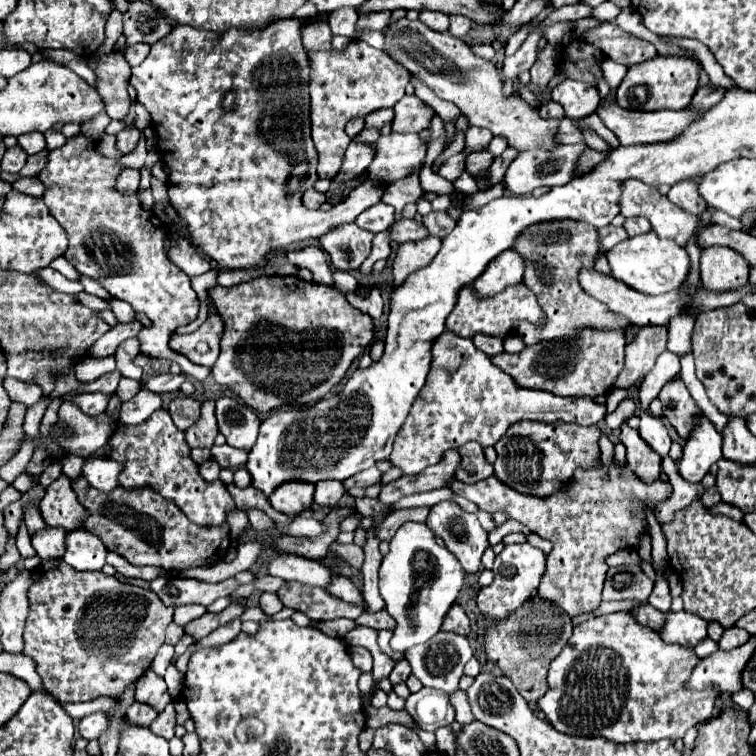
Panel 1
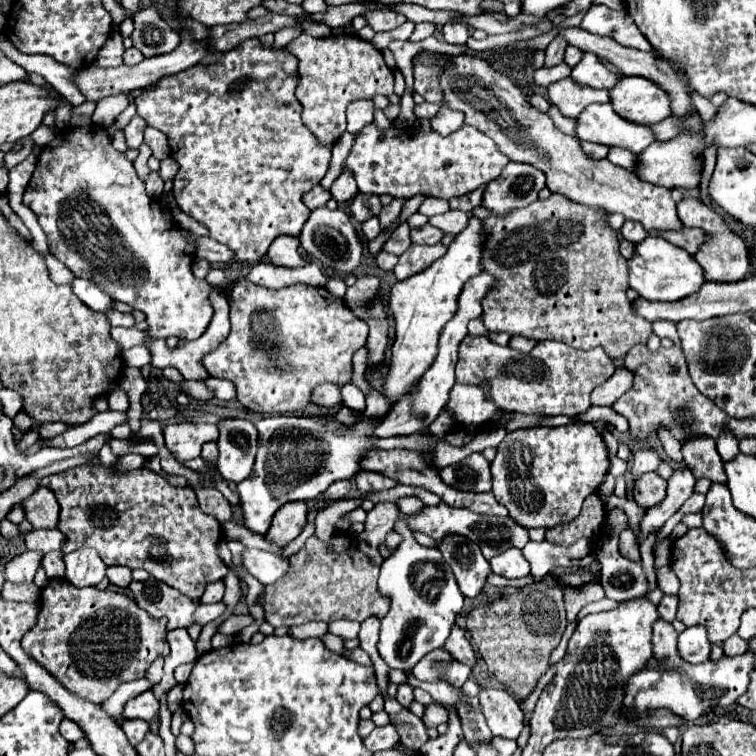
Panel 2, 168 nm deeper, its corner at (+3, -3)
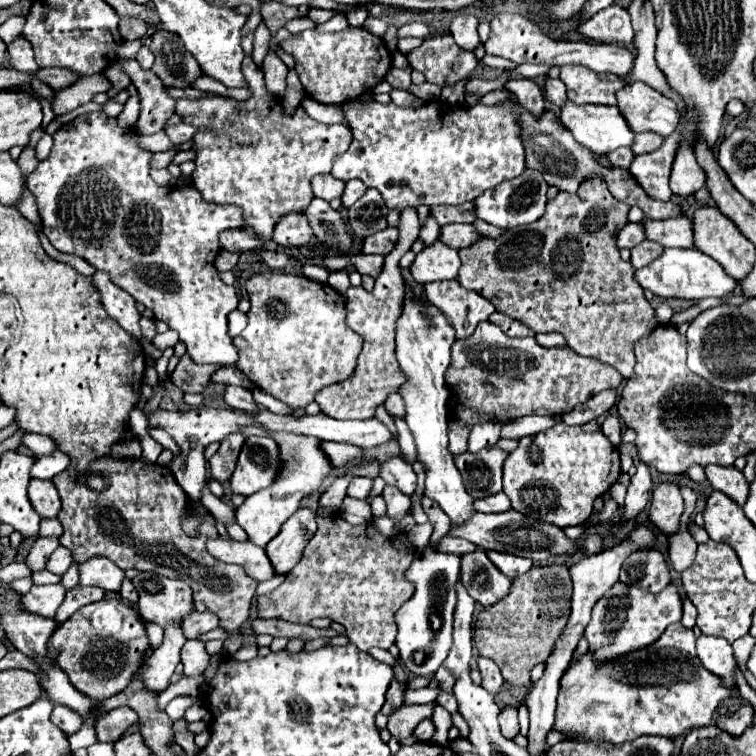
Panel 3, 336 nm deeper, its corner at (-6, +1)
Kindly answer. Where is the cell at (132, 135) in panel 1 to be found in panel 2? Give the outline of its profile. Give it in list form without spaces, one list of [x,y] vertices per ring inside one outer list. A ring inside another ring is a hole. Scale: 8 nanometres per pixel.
[[[138,115],[132,117],[132,121],[124,127],[124,133],[126,133],[126,143],[130,149],[138,149],[140,143],[144,141],[144,129],[146,129],[146,121]]]

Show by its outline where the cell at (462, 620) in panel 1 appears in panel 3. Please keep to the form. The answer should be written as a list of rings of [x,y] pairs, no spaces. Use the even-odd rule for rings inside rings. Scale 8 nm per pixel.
[[[477,657],[477,667],[483,675],[483,687],[491,693],[491,695],[497,695],[501,685],[503,685],[503,677],[501,677],[501,671],[499,667],[495,665],[495,661],[487,659],[487,657]]]

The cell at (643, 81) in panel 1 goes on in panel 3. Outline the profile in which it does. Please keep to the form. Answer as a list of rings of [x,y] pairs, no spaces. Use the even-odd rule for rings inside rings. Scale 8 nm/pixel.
[[[641,81],[619,89],[617,101],[621,115],[635,133],[657,131],[667,137],[679,123],[677,105]]]

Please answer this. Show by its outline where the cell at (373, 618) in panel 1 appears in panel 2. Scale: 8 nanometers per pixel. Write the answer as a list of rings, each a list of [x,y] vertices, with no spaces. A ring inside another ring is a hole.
[[[339,620],[329,623],[328,631],[343,639],[354,639],[358,637],[359,623],[357,621]]]

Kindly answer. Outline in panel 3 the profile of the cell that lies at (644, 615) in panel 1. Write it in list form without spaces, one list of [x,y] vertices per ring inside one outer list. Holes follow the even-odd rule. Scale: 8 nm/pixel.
[[[673,623],[665,629],[663,637],[645,649],[629,653],[627,657],[619,657],[619,661],[611,665],[593,665],[591,655],[583,655],[567,673],[561,677],[561,691],[557,697],[557,715],[553,729],[567,733],[571,739],[585,741],[609,741],[609,743],[625,743],[633,741],[641,735],[663,735],[677,737],[687,733],[689,729],[711,725],[717,707],[731,699],[735,689],[725,687],[719,677],[703,669],[701,661],[695,655],[693,631],[683,627],[681,623]]]

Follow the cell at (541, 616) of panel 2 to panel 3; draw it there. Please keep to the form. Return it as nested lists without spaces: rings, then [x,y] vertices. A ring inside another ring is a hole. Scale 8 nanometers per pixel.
[[[533,567],[525,575],[513,579],[507,597],[477,613],[473,629],[477,653],[493,659],[507,683],[527,687],[531,683],[531,669],[551,655],[555,641],[561,637],[561,631],[567,625],[569,613],[571,577],[567,573],[567,567]]]

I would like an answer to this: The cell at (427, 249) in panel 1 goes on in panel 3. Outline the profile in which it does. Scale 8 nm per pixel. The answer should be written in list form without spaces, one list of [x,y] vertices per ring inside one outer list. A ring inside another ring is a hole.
[[[435,241],[433,245],[427,245],[421,253],[417,253],[411,265],[411,275],[417,283],[425,285],[429,281],[455,279],[459,267],[461,261],[457,251],[443,245],[441,241]]]

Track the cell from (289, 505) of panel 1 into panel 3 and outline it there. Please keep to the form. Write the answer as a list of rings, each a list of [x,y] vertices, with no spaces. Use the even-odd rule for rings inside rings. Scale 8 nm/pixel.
[[[297,509],[281,527],[279,535],[273,537],[271,543],[267,543],[265,551],[271,563],[275,565],[277,573],[289,573],[299,561],[307,541],[315,535],[317,521],[315,513],[311,509]]]

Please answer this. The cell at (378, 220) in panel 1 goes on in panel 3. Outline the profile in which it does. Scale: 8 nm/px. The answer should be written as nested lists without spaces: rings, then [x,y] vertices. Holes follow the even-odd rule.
[[[387,227],[383,231],[377,231],[375,235],[371,235],[371,237],[367,237],[363,241],[363,253],[387,255],[393,249],[393,245],[395,245],[397,235],[399,235],[399,231],[395,227]]]

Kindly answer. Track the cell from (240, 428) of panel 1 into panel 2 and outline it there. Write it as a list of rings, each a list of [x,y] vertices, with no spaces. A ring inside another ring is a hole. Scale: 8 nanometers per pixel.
[[[224,419],[220,425],[218,471],[230,483],[242,483],[256,459],[258,435],[248,419]]]

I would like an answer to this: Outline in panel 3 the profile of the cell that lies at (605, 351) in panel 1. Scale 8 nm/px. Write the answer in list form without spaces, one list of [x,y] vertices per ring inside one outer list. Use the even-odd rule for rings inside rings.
[[[483,321],[477,325],[475,333],[467,341],[455,341],[451,349],[451,365],[447,369],[447,385],[451,389],[451,415],[455,413],[453,425],[449,423],[449,441],[451,441],[451,453],[459,455],[467,451],[467,435],[471,427],[479,421],[499,421],[505,423],[509,419],[517,419],[523,415],[563,415],[575,409],[575,405],[581,405],[583,401],[591,399],[595,393],[619,387],[621,375],[611,365],[593,359],[577,355],[569,345],[563,347],[541,347],[535,337],[525,339],[511,339],[507,337],[497,325]]]

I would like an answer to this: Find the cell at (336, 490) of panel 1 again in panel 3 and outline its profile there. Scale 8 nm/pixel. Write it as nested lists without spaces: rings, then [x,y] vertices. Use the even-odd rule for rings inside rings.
[[[353,477],[349,483],[349,489],[347,489],[347,495],[355,497],[355,499],[365,499],[369,495],[371,483],[373,483],[373,479],[369,479],[369,477]]]

